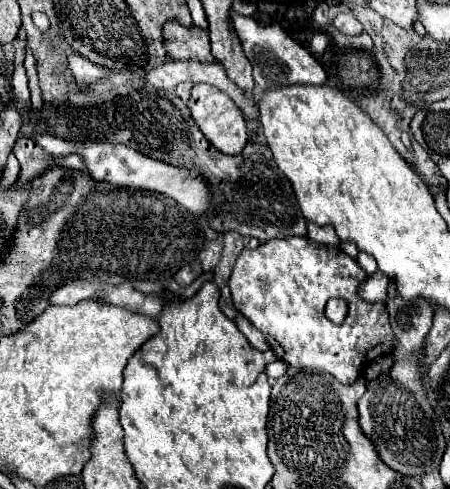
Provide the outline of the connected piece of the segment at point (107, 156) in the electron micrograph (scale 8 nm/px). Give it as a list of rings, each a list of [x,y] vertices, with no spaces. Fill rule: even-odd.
[[[37,135],[37,143],[55,157],[65,157],[69,153],[77,153],[81,155],[83,163],[85,163],[85,171],[95,179],[95,181],[107,181],[113,185],[121,185],[121,187],[133,187],[133,189],[147,189],[147,191],[155,191],[161,193],[165,197],[175,199],[177,203],[181,203],[187,211],[195,213],[199,219],[205,215],[207,207],[209,207],[209,189],[205,185],[205,181],[189,169],[181,169],[181,167],[173,167],[167,165],[163,161],[155,161],[151,157],[145,157],[143,153],[133,151],[131,147],[125,145],[113,145],[113,143],[91,143],[91,141],[61,141],[53,135]]]

